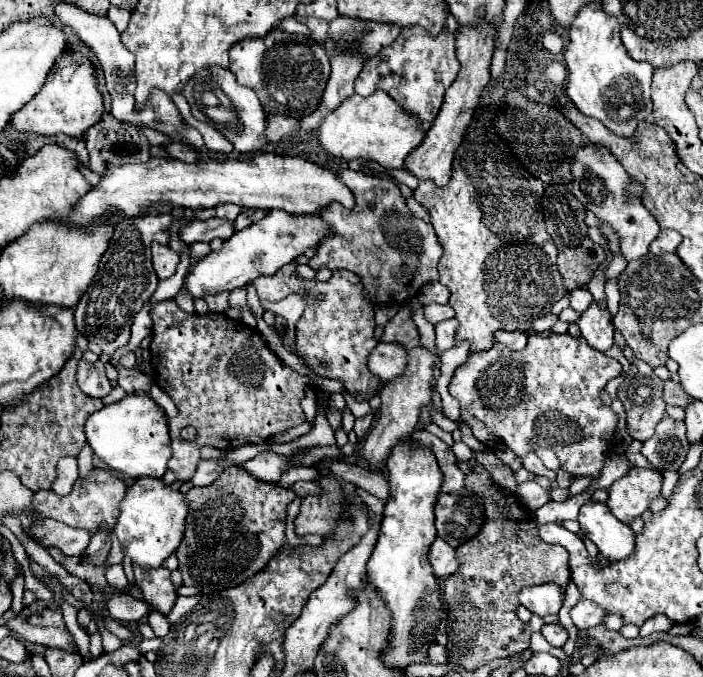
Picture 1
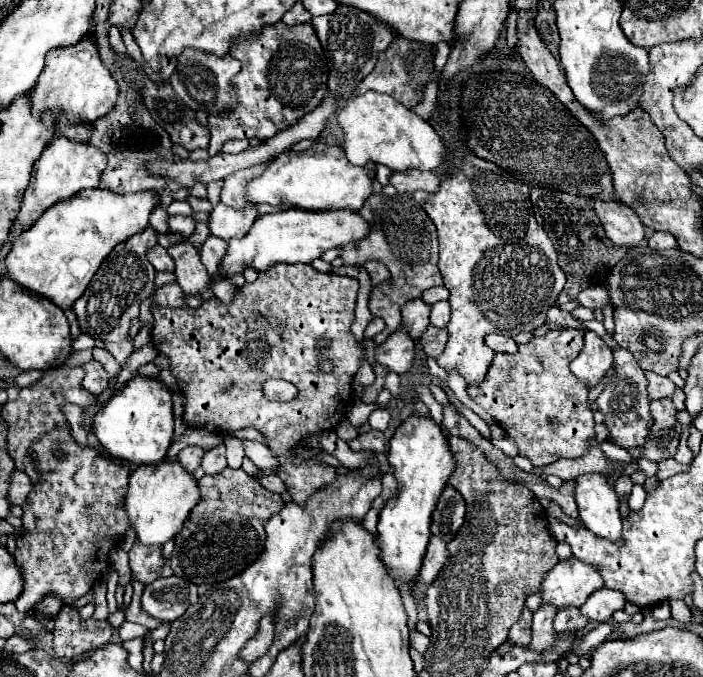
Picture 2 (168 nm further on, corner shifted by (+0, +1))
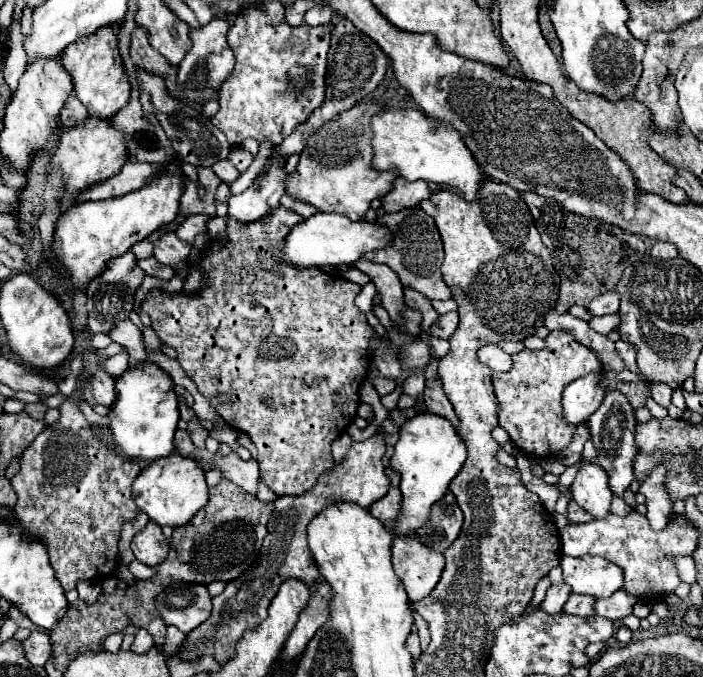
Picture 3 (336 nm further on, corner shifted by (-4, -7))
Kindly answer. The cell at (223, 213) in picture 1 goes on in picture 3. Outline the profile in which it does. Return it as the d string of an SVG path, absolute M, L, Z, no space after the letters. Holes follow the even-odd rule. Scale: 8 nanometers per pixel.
M340 19L334 29L332 29L332 37L330 37L330 51L328 51L328 73L326 73L326 99L322 103L322 107L318 107L318 111L314 111L314 115L310 115L310 119L306 119L306 123L298 125L294 129L294 135L286 137L282 141L282 147L274 147L272 155L268 157L268 165L270 163L280 163L284 167L286 159L292 153L300 153L306 145L306 141L328 121L334 121L342 111L348 111L350 107L354 107L356 103L360 103L366 95L370 95L378 83L384 79L384 73L388 69L388 57L386 53L378 47L378 43L374 43L368 35L364 35L362 31L358 31L354 27L354 23L350 23L348 19Z

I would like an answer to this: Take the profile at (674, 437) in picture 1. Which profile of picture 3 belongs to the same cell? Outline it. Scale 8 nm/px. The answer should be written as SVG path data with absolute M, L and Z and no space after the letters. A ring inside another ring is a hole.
M652 385L652 399L668 409L672 405L672 389L668 385Z

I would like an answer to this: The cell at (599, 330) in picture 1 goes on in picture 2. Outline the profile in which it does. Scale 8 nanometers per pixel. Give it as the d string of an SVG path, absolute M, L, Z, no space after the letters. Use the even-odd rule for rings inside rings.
M586 331L584 339L586 345L582 353L570 363L570 371L588 389L592 389L604 379L606 371L612 367L612 355L610 347L594 331Z

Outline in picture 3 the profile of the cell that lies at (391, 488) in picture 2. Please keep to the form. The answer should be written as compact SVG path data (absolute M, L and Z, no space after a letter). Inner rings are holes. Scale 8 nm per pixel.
M390 487L390 491L386 493L386 497L378 499L372 507L370 507L370 513L380 519L384 525L390 525L396 521L398 513L400 513L400 501L402 501L402 495L400 495L400 489L398 487Z

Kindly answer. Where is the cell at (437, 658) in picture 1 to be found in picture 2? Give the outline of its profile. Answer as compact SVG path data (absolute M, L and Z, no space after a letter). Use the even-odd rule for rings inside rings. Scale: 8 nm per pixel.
M412 631L412 633L410 633L410 647L412 647L412 649L424 653L424 651L428 649L428 645L430 645L430 639L428 639L426 635L422 635L422 633L418 633L418 631Z

